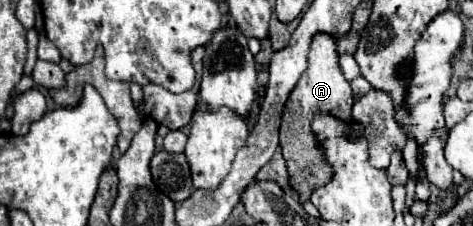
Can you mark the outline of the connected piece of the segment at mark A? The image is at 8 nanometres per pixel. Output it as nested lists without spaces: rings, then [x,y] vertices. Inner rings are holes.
[[[319,35],[315,37],[309,53],[309,67],[301,75],[297,87],[289,95],[285,109],[283,109],[283,119],[281,119],[281,149],[283,157],[287,161],[287,171],[289,171],[289,185],[293,185],[293,191],[299,195],[299,199],[305,203],[309,201],[311,193],[323,185],[327,185],[333,177],[333,169],[327,163],[327,157],[317,143],[317,137],[311,129],[311,121],[315,119],[317,113],[329,113],[345,123],[351,121],[351,107],[353,107],[353,95],[351,95],[351,85],[345,81],[339,63],[337,63],[337,43],[329,35]]]

